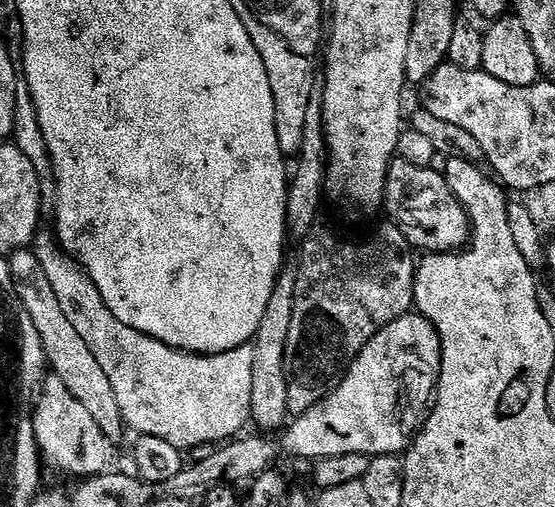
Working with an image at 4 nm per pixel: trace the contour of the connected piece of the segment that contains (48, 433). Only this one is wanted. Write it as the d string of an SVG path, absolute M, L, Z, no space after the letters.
M48 373L39 387L35 399L34 432L42 461L63 474L72 474L72 479L94 478L108 469L113 443L107 439L105 432L101 432L101 428L97 428L97 420L93 420L93 415L85 409L81 400L65 388L56 374Z

